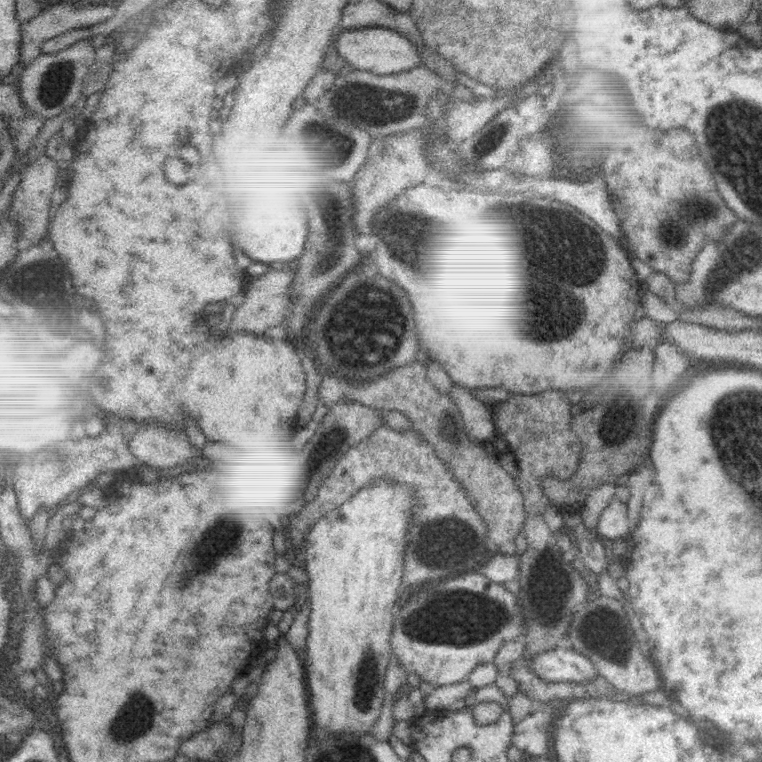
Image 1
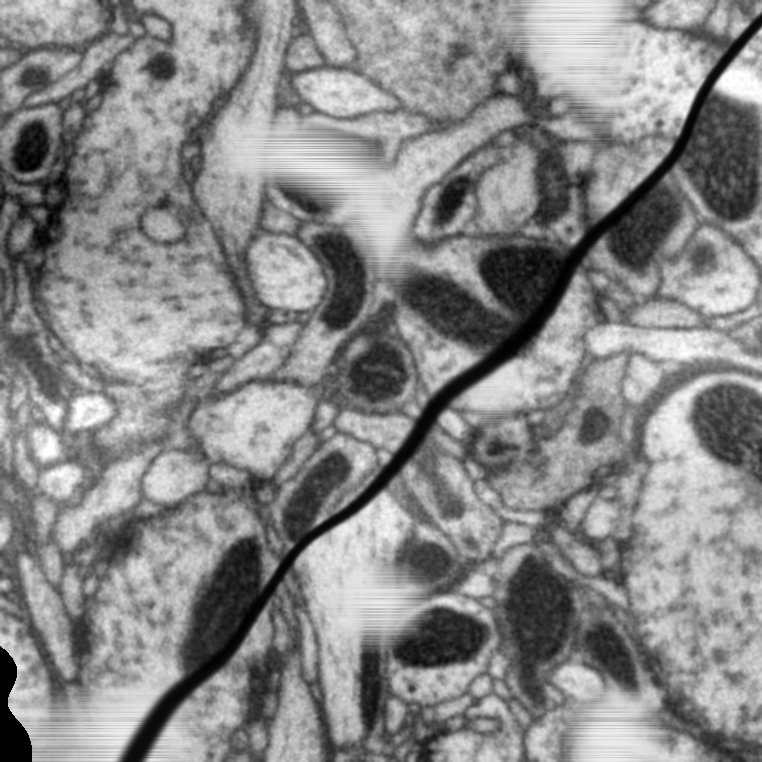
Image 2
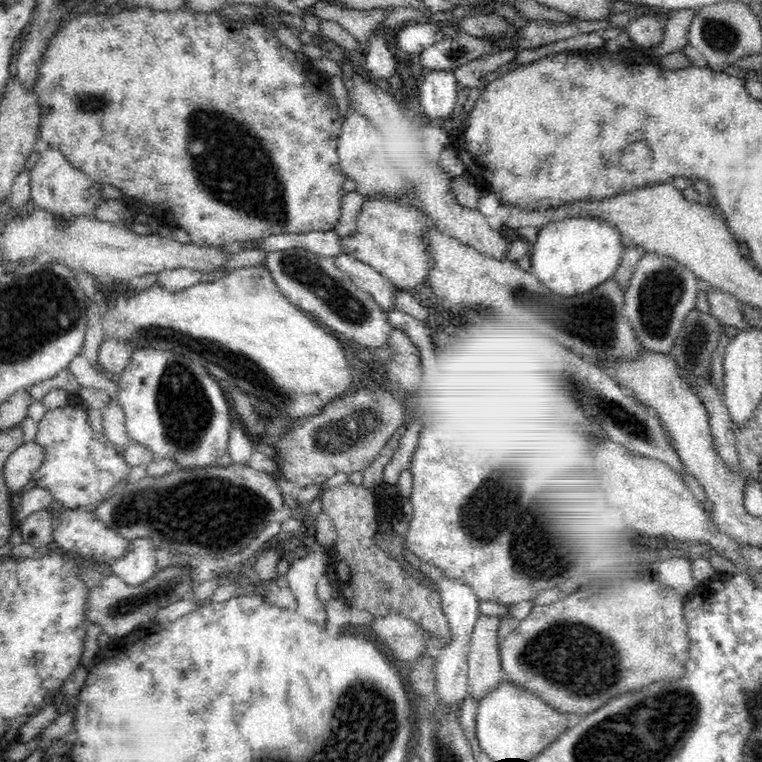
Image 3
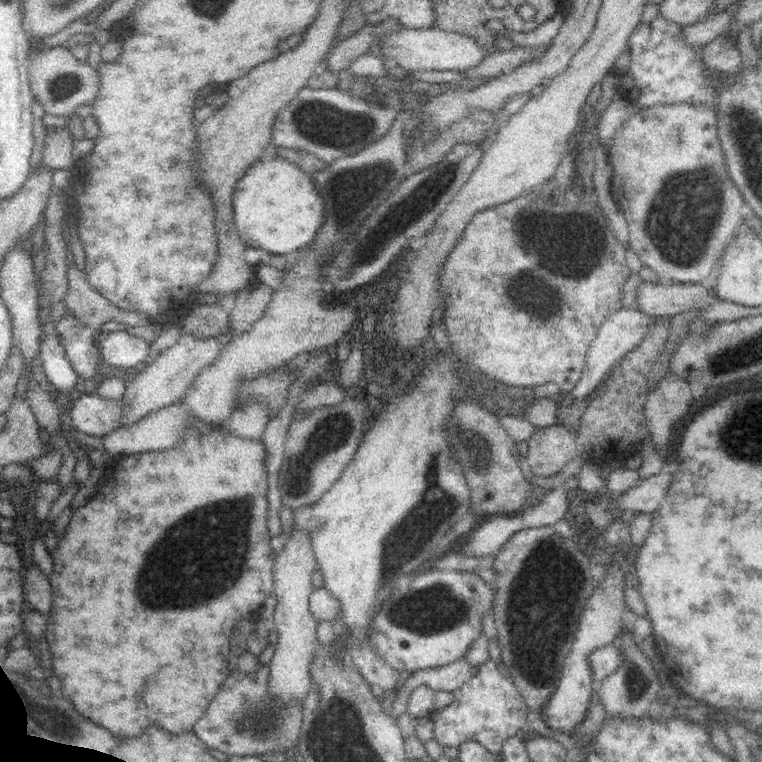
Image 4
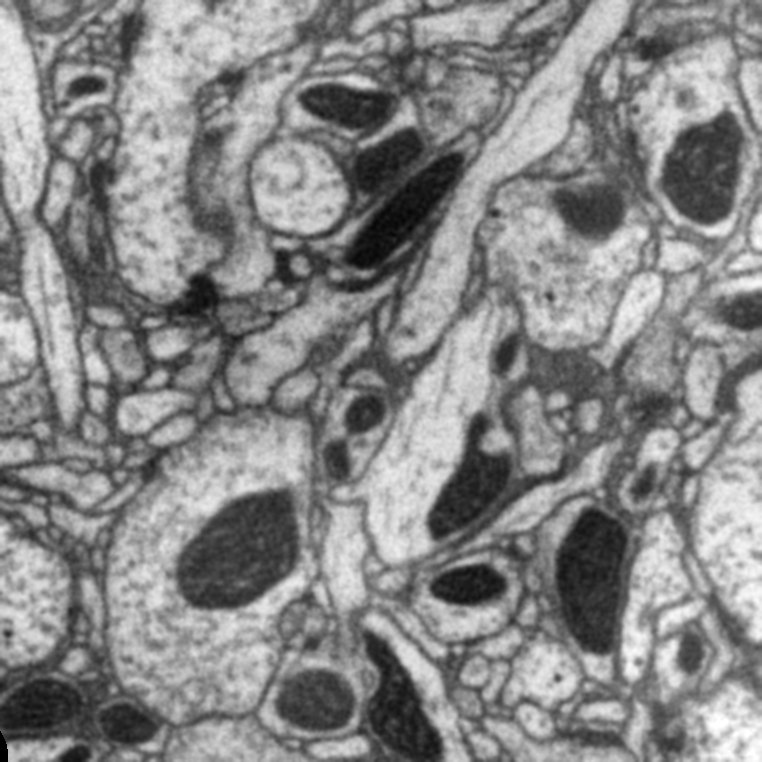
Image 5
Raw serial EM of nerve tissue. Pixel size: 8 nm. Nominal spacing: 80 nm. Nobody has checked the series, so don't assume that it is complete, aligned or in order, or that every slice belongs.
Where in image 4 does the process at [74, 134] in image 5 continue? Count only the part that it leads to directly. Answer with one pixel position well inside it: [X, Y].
[57, 152]

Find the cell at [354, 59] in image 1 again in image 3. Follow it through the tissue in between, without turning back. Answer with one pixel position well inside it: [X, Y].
[744, 368]

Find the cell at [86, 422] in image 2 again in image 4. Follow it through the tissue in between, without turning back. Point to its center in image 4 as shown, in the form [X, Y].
[120, 349]

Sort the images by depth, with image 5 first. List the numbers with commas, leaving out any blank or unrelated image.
5, 4, 3, 2, 1

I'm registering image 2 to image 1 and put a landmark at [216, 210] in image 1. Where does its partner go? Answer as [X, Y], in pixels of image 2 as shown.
[220, 268]

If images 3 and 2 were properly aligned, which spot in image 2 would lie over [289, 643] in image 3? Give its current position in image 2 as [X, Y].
[672, 511]

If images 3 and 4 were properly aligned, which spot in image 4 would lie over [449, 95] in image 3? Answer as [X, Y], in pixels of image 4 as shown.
[111, 339]

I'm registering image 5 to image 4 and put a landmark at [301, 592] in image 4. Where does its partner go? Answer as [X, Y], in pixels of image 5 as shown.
[350, 577]

